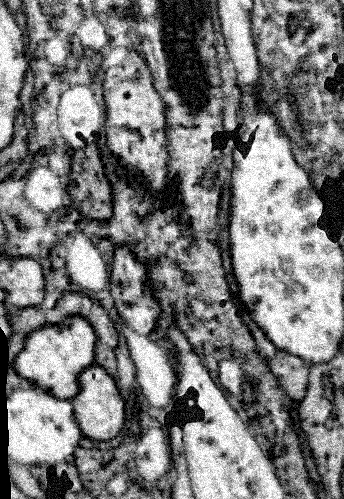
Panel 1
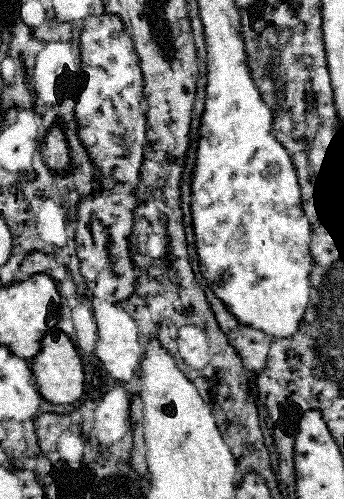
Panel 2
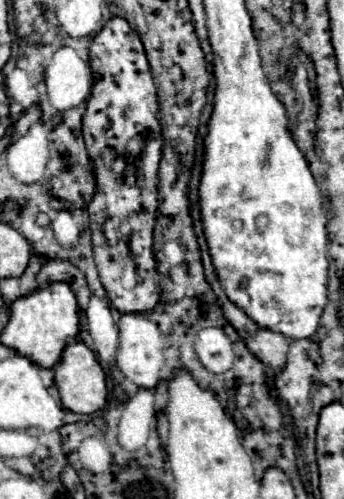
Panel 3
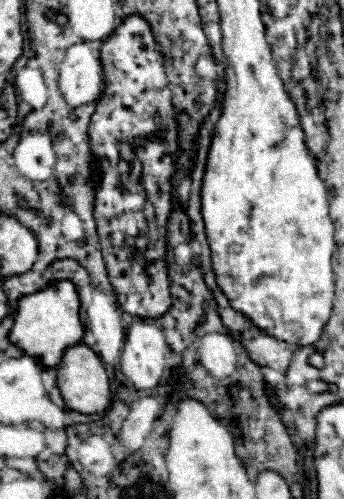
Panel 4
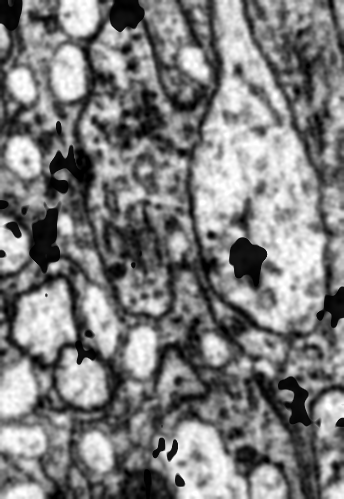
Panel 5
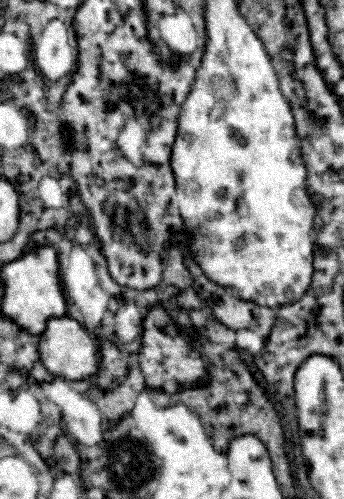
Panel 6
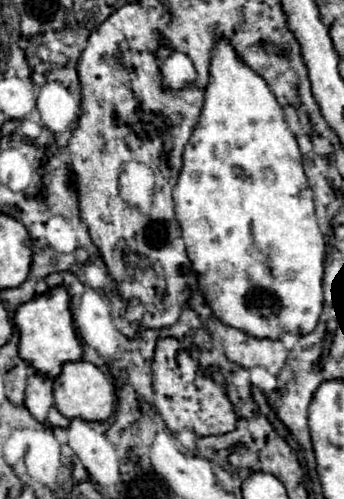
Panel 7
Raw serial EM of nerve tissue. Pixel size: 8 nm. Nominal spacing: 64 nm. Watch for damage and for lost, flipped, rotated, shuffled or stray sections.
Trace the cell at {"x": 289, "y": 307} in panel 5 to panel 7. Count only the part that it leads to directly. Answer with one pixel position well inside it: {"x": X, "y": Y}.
{"x": 247, "y": 212}

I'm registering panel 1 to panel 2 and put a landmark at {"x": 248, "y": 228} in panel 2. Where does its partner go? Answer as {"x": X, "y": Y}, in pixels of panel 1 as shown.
{"x": 282, "y": 255}

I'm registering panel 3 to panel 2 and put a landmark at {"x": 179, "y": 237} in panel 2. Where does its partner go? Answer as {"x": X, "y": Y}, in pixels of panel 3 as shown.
{"x": 195, "y": 242}

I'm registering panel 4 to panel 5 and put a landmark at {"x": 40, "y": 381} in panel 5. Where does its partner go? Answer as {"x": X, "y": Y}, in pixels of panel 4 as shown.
{"x": 42, "y": 381}

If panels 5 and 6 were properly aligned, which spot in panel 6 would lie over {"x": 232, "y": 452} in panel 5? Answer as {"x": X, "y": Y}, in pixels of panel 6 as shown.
{"x": 217, "y": 424}

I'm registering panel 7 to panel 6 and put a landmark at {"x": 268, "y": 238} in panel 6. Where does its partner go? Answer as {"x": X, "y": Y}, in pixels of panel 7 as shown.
{"x": 279, "y": 274}

